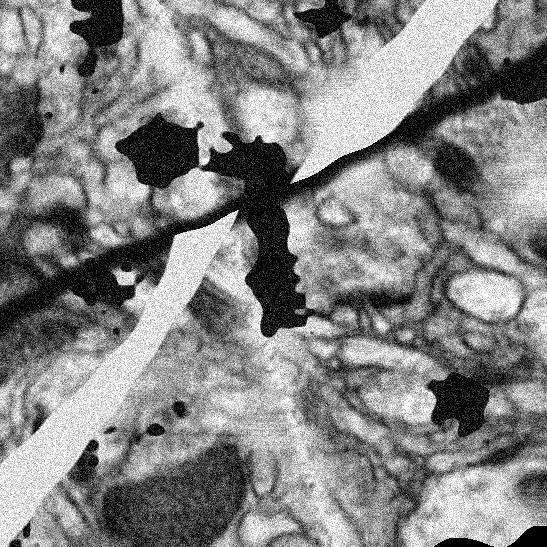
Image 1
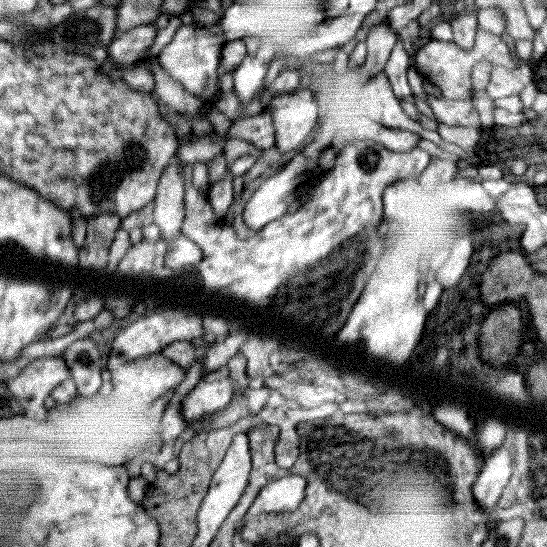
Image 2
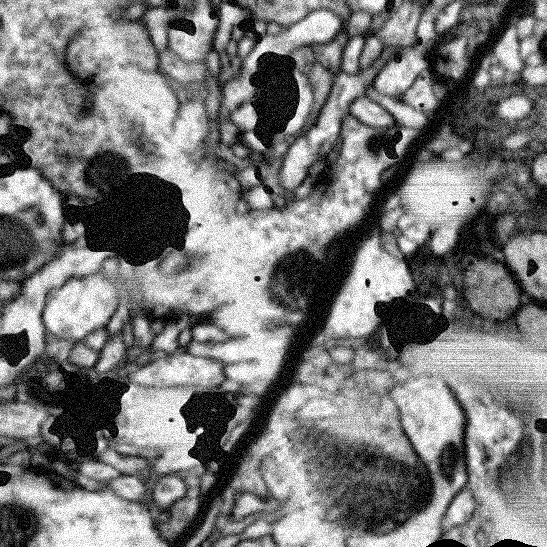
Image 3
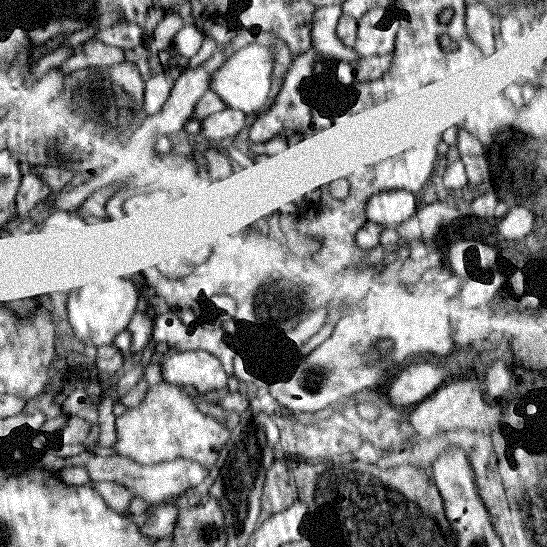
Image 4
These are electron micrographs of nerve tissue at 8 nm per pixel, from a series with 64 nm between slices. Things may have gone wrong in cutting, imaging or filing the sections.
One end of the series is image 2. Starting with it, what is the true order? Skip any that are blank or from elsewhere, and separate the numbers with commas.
2, 1, 3, 4

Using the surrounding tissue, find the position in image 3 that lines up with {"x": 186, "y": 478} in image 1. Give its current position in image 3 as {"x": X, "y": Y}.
{"x": 349, "y": 453}

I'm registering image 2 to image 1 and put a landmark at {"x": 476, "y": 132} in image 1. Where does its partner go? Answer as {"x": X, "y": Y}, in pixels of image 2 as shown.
{"x": 71, "y": 149}

